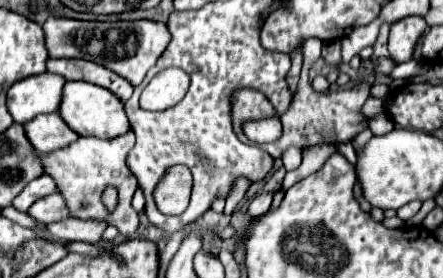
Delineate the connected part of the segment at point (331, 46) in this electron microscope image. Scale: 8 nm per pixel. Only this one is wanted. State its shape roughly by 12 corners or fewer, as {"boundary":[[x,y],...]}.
{"boundary":[[341,42],[323,44],[323,58],[337,66],[341,62]]}

